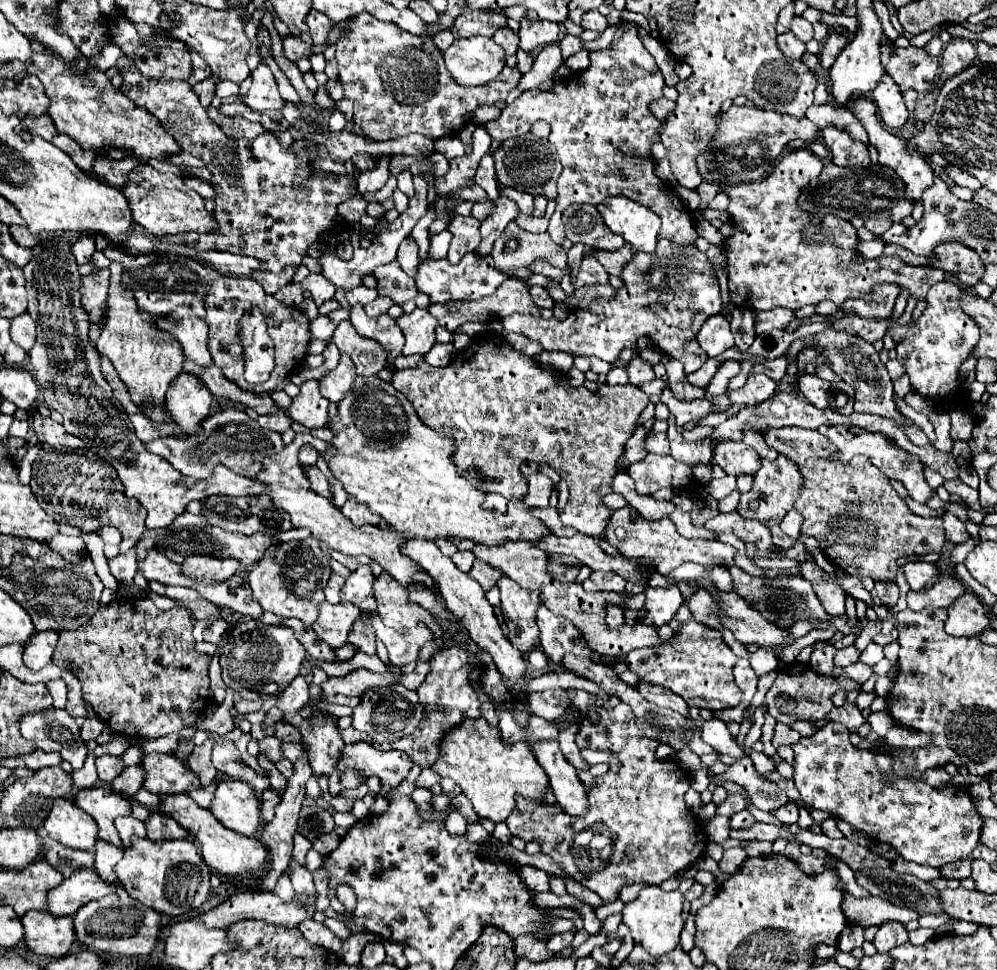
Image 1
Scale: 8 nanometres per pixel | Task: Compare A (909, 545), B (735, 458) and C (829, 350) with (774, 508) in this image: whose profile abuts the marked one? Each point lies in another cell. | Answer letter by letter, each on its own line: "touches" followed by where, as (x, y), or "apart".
A: touches (800, 474)
B: touches (760, 465)
C: apart

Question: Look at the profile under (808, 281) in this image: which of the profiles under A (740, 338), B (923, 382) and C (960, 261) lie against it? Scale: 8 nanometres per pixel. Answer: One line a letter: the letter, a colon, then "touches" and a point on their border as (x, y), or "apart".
A: touches (746, 306)
B: touches (933, 284)
C: touches (941, 269)

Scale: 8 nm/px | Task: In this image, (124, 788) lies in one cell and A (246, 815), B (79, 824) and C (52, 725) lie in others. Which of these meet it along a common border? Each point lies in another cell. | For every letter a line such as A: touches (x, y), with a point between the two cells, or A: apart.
A: apart
B: apart
C: apart

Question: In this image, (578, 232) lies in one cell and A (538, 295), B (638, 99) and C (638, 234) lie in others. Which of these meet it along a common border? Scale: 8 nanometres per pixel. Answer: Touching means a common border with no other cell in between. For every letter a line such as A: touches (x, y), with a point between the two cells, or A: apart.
A: apart
B: touches (568, 206)
C: touches (609, 226)

